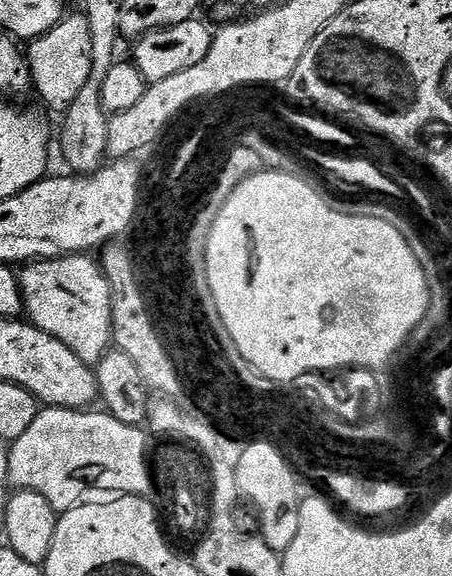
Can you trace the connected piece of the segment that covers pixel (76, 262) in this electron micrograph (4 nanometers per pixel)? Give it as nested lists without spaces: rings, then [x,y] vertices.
[[[68,254],[66,258],[46,258],[22,265],[21,301],[28,321],[47,336],[55,336],[79,360],[96,364],[111,350],[113,341],[113,290],[105,272],[92,257]]]

